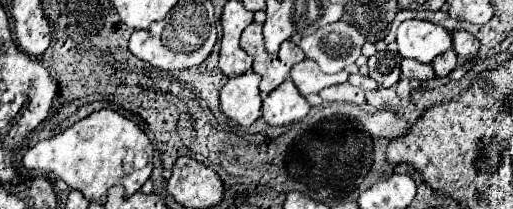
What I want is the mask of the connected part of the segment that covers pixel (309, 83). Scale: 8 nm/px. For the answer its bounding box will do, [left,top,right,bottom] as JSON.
[291,59,349,97]

